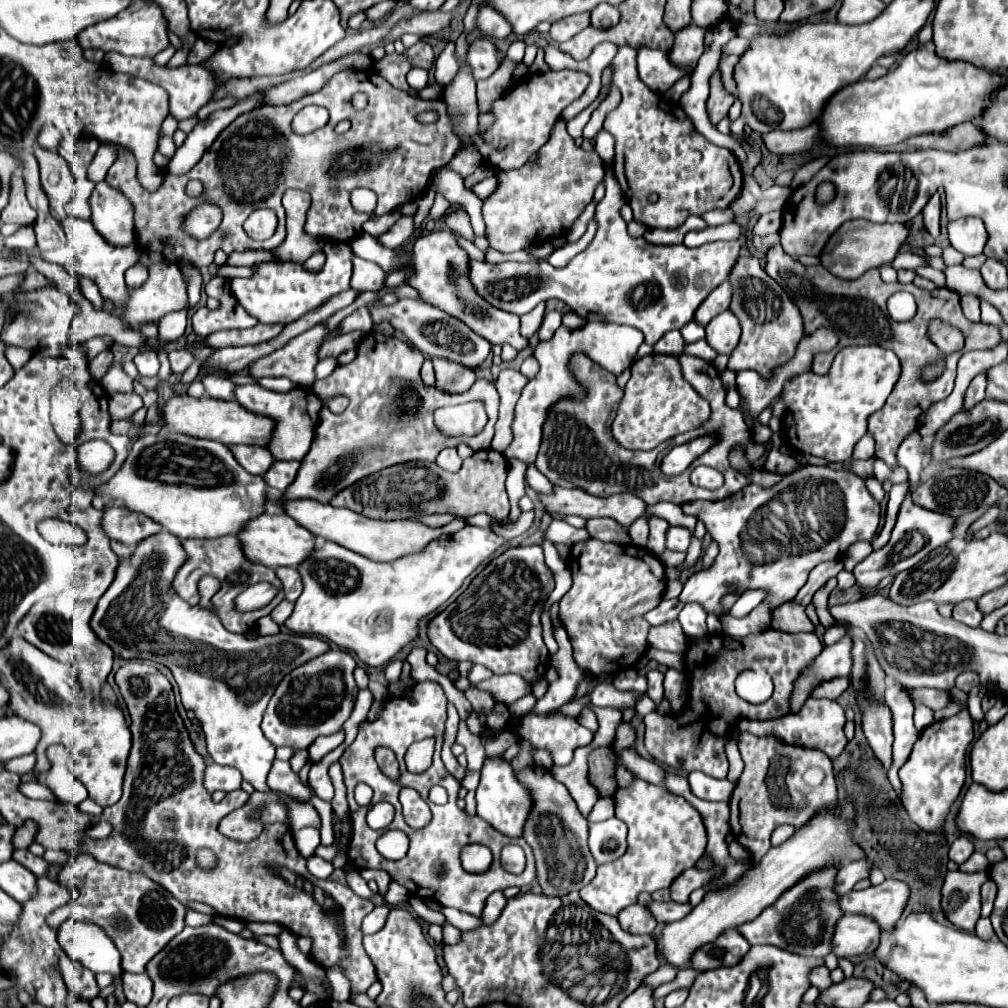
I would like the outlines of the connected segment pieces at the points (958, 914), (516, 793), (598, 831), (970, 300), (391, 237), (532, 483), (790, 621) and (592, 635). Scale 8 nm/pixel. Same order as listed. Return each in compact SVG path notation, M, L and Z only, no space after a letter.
M947 871L941 887L941 907L945 917L961 931L975 933L975 923L981 913L981 885L989 879L987 871L963 873Z
M487 755L481 769L481 781L477 787L477 815L507 837L521 837L521 829L525 827L529 809L533 809L533 797L527 789L529 787L525 787L515 777L515 771L509 761L505 761L503 757Z
M611 817L601 823L589 823L589 849L599 865L619 859L625 849L627 827L621 819Z
M965 295L961 297L961 307L963 307L963 313L971 319L971 321L981 321L979 317L979 299L975 295Z
M401 215L401 219L385 233L379 237L379 241L385 245L385 247L399 247L403 245L415 231L415 225L413 225L413 217L411 215Z
M527 467L527 475L525 475L525 479L527 479L527 483L529 483L529 487L533 487L537 493L541 493L541 491L545 491L547 495L549 495L549 491L553 491L553 483L549 483L535 467Z
M795 601L783 603L773 611L771 627L785 633L815 633L815 625L809 621L805 607Z
M587 539L573 545L569 569L573 587L559 601L559 617L573 645L573 659L593 677L617 675L649 647L649 623L643 615L663 601L665 567L645 547Z

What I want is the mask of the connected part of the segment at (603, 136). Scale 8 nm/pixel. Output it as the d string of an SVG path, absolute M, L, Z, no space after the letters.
M603 129L595 137L595 151L601 155L603 161L611 161L615 155L615 142L613 135L607 135Z

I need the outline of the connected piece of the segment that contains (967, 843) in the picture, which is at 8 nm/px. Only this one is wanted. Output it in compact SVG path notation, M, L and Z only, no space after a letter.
M959 835L953 843L951 843L951 849L949 849L949 859L955 861L955 863L963 863L971 857L971 853L975 851L973 847L973 841L969 835Z

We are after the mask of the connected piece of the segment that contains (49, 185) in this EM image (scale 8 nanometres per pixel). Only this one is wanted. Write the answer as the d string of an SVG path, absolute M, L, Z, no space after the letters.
M37 147L35 149L39 167L41 167L41 187L49 199L69 203L75 193L75 179L69 171L69 165L59 153Z

